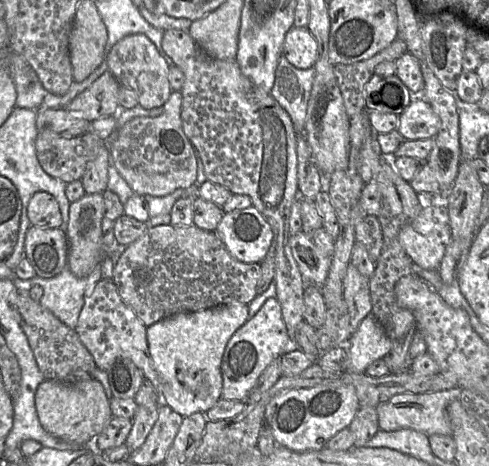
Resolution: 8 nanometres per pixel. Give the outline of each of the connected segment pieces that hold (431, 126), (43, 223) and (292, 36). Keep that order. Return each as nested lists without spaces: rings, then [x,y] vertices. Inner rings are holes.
[[[414,95],[408,107],[399,115],[397,131],[406,140],[434,138],[440,128],[440,119],[431,105]]]
[[[48,192],[32,195],[27,206],[27,216],[32,226],[62,228],[63,220],[57,200]]]
[[[293,26],[285,35],[282,54],[294,67],[309,69],[317,60],[317,41],[307,27]]]

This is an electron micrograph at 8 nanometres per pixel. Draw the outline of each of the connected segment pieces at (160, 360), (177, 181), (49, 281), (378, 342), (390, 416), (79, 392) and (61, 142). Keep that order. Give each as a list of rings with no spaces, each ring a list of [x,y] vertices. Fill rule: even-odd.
[[[228,304],[196,312],[179,312],[146,328],[148,349],[162,380],[161,400],[183,417],[206,413],[221,398],[221,362],[233,334],[249,319],[248,305]]]
[[[172,91],[169,99],[163,105],[163,113],[156,117],[135,117],[118,128],[112,140],[109,141],[110,164],[113,164],[122,178],[134,193],[163,197],[175,190],[187,189],[196,184],[197,150],[183,131],[181,120],[182,94]]]
[[[66,265],[55,277],[35,276],[32,279],[42,285],[43,295],[39,301],[40,305],[74,330],[85,298],[91,294],[91,289],[102,280],[101,267],[97,265],[89,275],[79,278]]]
[[[369,313],[361,321],[357,330],[351,335],[347,343],[347,346],[344,347],[348,355],[347,367],[345,372],[348,373],[364,374],[367,367],[372,362],[384,358],[385,356],[390,354],[392,348],[389,337],[372,313]]]
[[[452,388],[429,393],[402,393],[381,402],[377,407],[379,429],[392,432],[410,428],[423,432],[428,436],[433,434],[451,435],[452,427],[447,416],[446,408],[455,399],[459,399],[462,389]]]
[[[96,379],[74,383],[44,380],[36,390],[35,406],[39,421],[48,433],[79,448],[89,447],[113,416],[110,399]]]
[[[51,130],[39,131],[35,149],[42,169],[65,183],[81,180],[86,167],[98,154],[104,141],[86,132],[72,138],[60,137]]]

